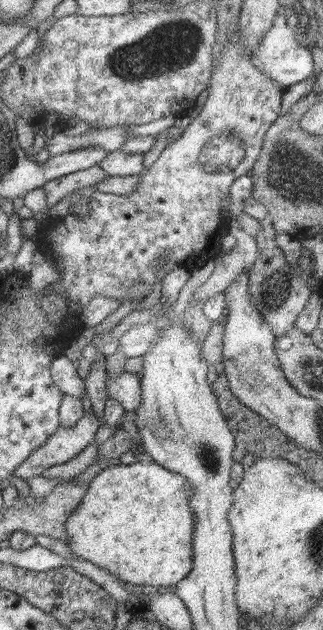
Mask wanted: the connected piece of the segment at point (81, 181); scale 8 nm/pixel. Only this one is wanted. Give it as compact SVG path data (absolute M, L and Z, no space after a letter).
M98 165L80 172L73 172L68 176L61 176L47 182L42 189L46 194L49 209L56 206L60 200L83 188L93 187L107 178L107 173Z

